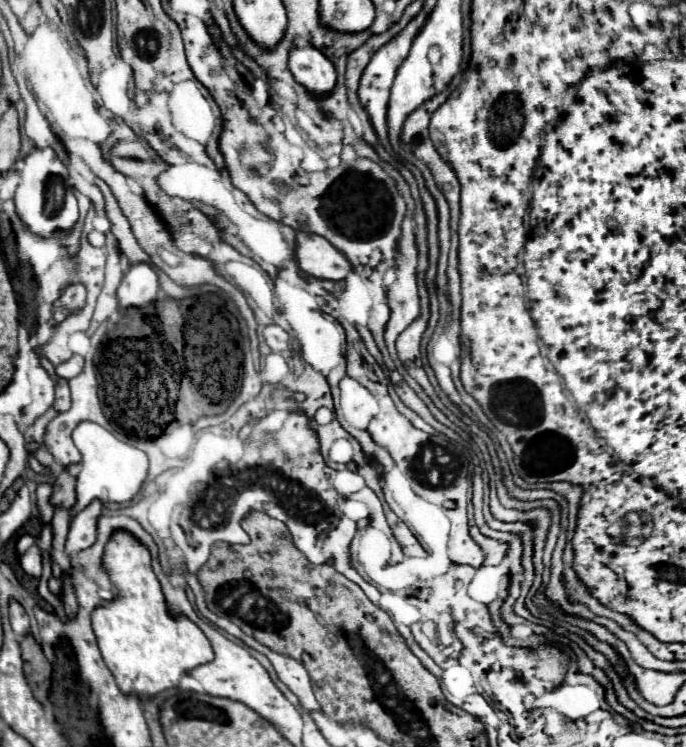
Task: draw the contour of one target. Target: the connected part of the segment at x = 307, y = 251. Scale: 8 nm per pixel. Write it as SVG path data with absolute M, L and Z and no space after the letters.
M297 231L295 259L301 271L317 279L341 281L351 271L345 255L339 253L327 239L305 231Z

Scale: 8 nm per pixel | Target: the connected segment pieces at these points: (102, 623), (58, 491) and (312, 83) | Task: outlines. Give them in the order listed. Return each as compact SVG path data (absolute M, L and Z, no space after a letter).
M125 529L115 531L103 549L101 565L107 571L111 585L117 593L111 601L105 601L97 609L93 609L93 633L97 637L97 645L101 649L105 665L113 673L113 677L123 693L153 697L165 689L177 687L181 675L185 675L191 669L195 669L203 663L209 663L213 659L213 649L211 649L205 633L185 615L173 615L169 611L161 583L151 567L151 553L149 553L147 545L143 545L133 533L129 533Z
M63 471L53 483L53 507L71 509L75 505L75 477Z
M315 47L291 49L289 53L289 71L295 81L301 83L307 93L317 99L323 99L335 89L335 67L333 63Z

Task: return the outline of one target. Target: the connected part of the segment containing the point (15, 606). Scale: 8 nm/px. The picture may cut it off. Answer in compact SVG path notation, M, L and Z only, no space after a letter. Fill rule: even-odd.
M11 603L9 619L11 619L11 627L13 627L17 637L23 637L23 635L29 633L29 617L27 617L27 613L23 611L23 607L19 603Z

